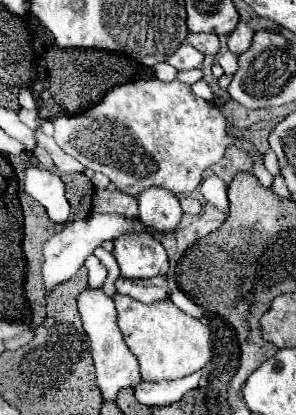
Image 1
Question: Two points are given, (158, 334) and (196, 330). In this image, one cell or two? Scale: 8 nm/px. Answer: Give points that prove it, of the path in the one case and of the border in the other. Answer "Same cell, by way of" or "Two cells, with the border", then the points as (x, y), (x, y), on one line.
Same cell, by way of (178, 328)

